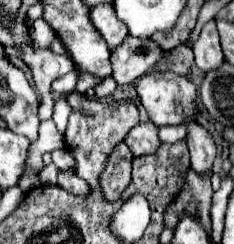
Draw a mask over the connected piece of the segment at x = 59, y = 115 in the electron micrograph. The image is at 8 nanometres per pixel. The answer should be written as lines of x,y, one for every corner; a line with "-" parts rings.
56,99
54,101
54,123
58,127
60,133
64,133
66,123
68,123
68,115
70,115
70,107
64,99

